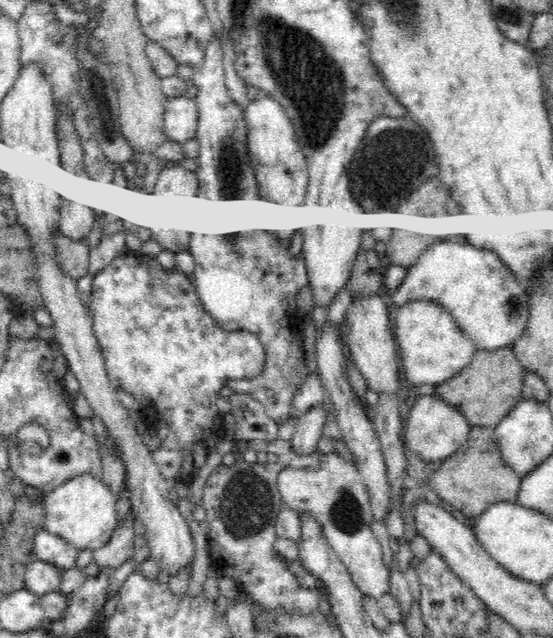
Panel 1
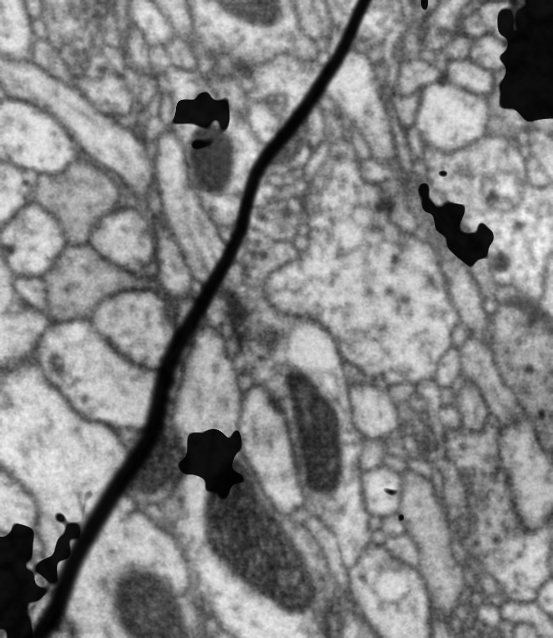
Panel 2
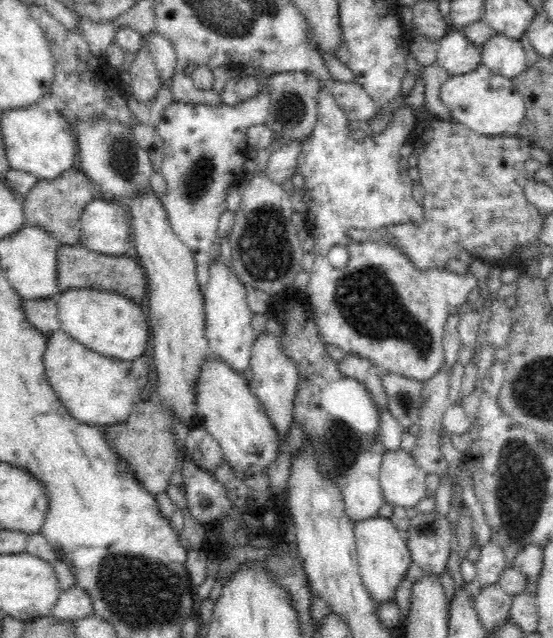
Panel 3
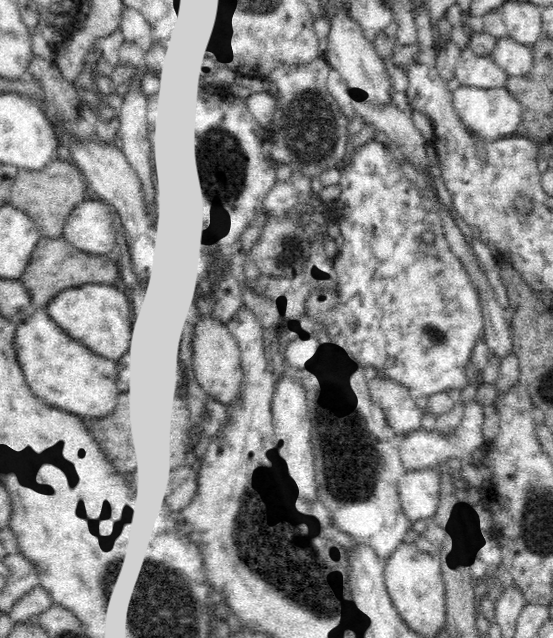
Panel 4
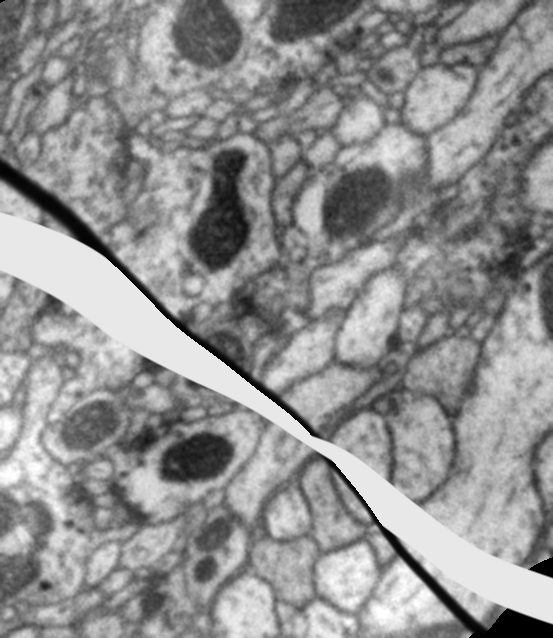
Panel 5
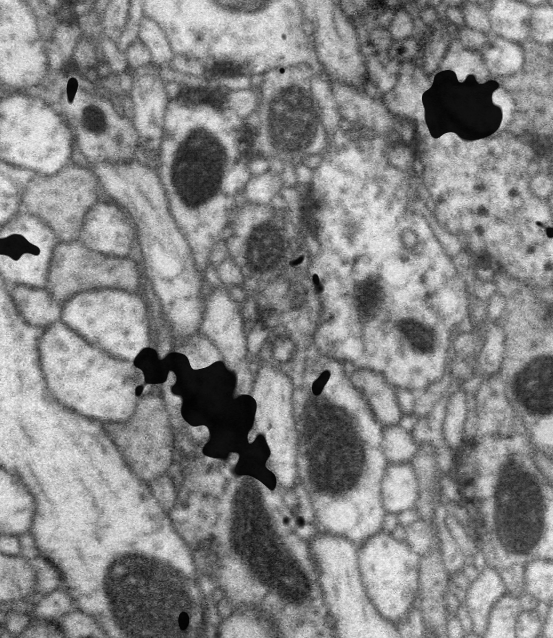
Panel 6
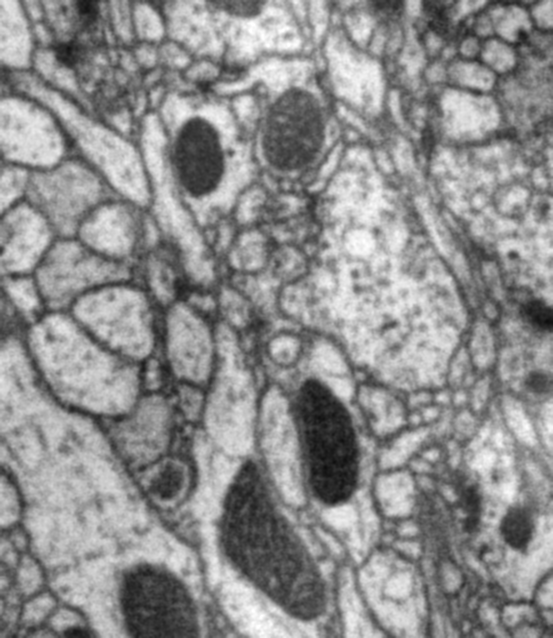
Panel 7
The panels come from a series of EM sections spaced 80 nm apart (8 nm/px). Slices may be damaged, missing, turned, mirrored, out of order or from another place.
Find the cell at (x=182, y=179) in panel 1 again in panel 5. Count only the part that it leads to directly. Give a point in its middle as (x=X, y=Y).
(x=285, y=190)

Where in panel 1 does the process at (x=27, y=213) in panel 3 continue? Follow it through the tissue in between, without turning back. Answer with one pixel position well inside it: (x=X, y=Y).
(x=471, y=479)

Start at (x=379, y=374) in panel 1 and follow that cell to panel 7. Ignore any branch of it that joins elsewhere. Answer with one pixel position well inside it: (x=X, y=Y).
(x=190, y=348)

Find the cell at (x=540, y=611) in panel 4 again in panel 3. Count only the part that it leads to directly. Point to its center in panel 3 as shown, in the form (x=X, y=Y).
(x=493, y=605)

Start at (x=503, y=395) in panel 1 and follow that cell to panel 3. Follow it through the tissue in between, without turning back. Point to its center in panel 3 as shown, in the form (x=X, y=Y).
(x=78, y=268)

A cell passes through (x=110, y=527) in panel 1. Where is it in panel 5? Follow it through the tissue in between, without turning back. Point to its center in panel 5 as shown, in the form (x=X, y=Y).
(x=11, y=208)

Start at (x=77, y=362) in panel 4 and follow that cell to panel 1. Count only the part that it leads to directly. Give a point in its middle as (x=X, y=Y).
(x=481, y=293)

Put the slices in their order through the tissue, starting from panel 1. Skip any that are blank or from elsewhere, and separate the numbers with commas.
1, 2, 7, 4, 6, 5, 3

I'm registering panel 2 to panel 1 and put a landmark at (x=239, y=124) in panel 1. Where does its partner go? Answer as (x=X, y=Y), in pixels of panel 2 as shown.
(x=314, y=490)

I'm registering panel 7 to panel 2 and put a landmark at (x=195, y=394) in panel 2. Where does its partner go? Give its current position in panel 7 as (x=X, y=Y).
(x=216, y=406)

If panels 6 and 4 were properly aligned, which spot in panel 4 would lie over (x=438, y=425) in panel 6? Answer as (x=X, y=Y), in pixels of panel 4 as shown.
(x=458, y=428)

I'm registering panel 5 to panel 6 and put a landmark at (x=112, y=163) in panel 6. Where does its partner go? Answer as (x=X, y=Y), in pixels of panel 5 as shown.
(x=230, y=536)

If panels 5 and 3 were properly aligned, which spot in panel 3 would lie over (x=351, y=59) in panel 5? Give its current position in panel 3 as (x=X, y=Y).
(x=456, y=504)

